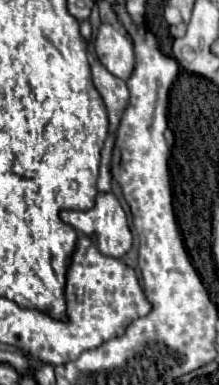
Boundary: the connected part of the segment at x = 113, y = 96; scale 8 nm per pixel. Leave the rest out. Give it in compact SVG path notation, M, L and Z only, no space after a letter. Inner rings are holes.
M98 59L92 63L92 81L104 99L110 117L110 133L114 133L128 105L128 97L130 97L128 87L122 79L116 79L112 73L108 73L108 69L102 67Z

